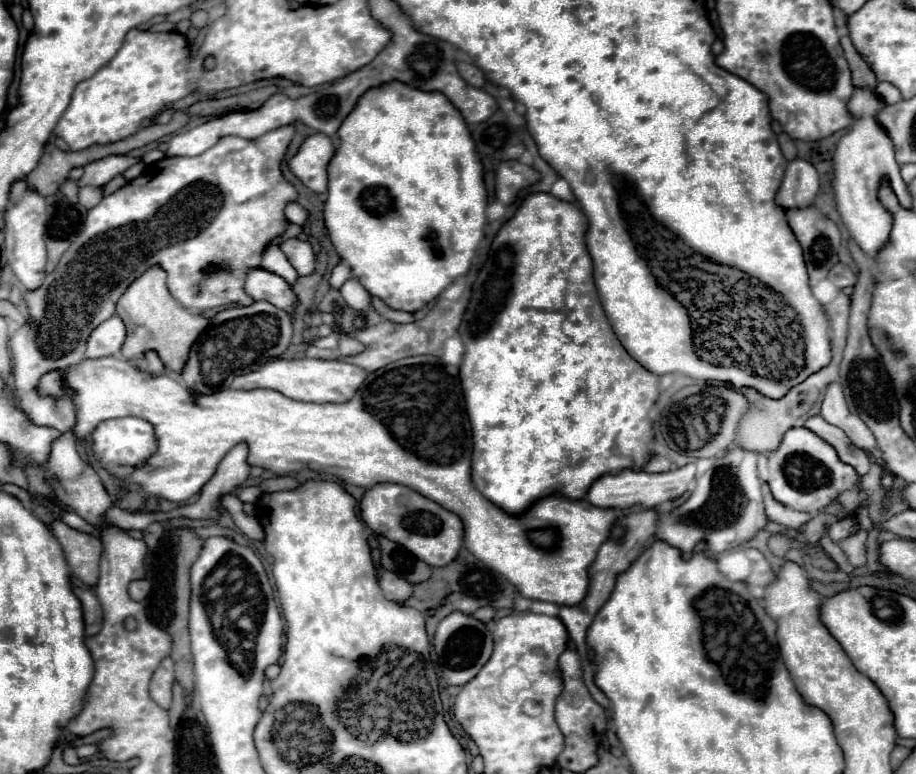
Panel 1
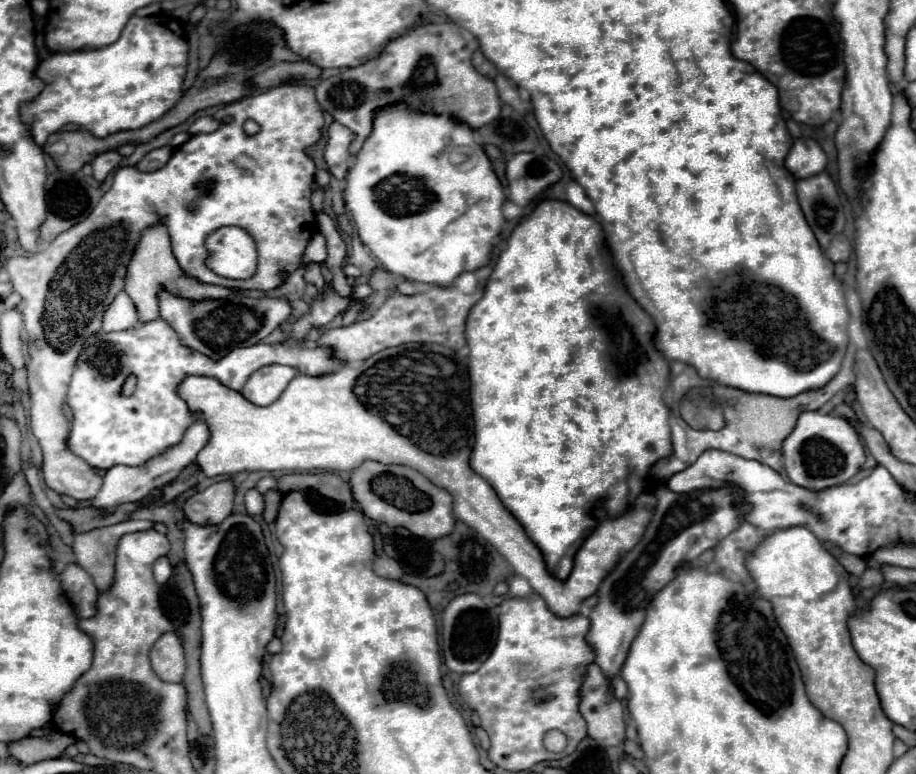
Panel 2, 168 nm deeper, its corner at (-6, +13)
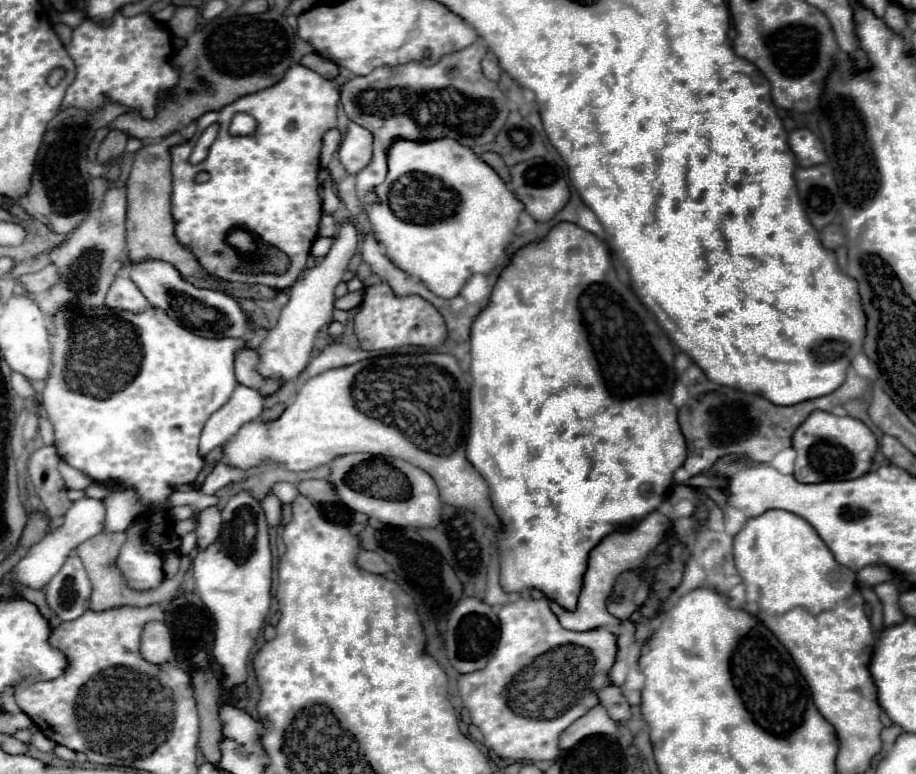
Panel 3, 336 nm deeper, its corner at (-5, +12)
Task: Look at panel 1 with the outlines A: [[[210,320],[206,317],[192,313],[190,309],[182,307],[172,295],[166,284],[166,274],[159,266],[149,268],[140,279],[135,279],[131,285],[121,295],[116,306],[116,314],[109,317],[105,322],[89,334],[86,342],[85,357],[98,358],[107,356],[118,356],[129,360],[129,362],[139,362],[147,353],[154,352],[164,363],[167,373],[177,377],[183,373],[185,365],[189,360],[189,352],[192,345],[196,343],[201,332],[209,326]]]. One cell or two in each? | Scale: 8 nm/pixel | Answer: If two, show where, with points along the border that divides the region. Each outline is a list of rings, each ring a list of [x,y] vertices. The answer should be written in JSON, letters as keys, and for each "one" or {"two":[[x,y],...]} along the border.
{"A":{"two":[[116,314],[125,328],[124,343],[119,351],[121,356]]}}

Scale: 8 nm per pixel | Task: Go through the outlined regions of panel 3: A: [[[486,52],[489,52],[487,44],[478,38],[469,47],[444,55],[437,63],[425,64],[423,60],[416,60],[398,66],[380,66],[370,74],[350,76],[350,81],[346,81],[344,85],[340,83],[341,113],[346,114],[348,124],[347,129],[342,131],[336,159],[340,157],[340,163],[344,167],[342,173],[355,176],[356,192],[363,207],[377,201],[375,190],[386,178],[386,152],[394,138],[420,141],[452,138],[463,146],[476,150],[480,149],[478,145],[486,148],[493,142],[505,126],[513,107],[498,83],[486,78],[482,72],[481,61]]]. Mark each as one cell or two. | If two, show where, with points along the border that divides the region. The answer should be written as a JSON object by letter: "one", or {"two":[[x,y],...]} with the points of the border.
{"A":{"two":[[348,122],[353,121],[360,124],[370,133],[372,138],[370,160],[355,176]]}}

